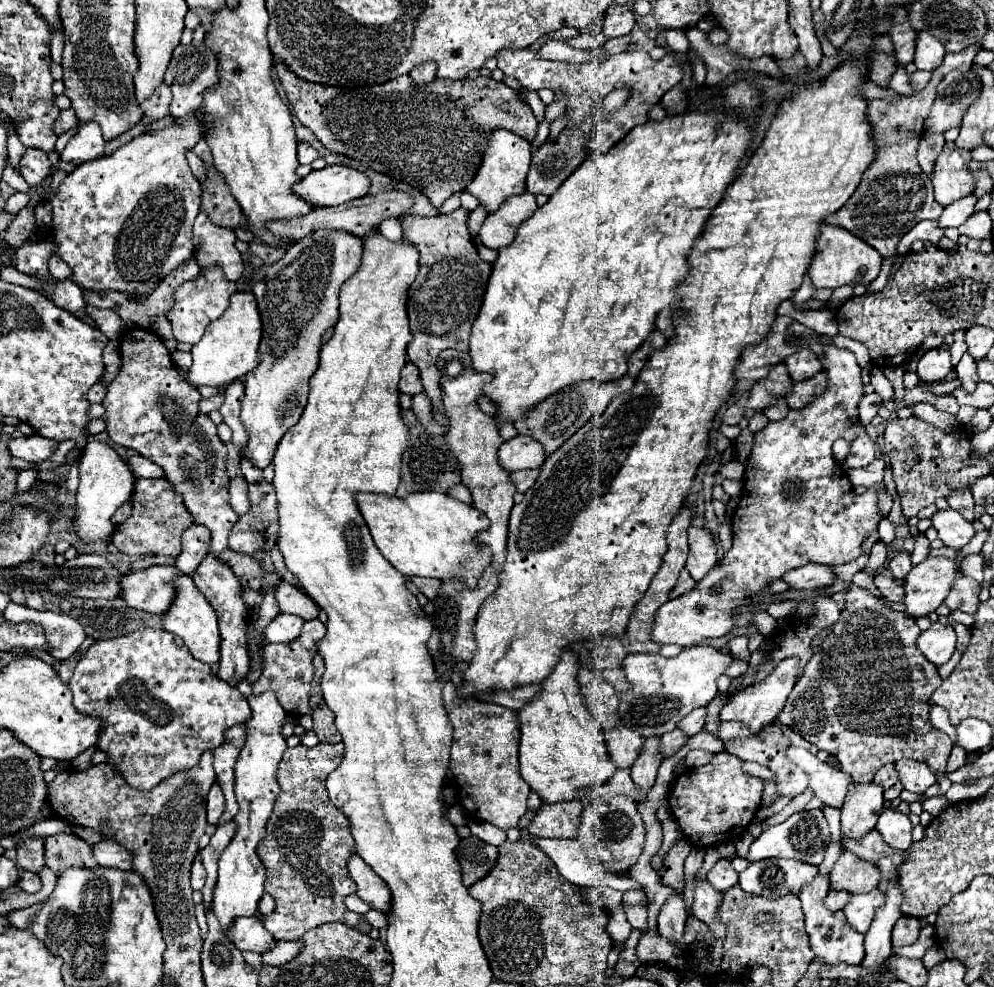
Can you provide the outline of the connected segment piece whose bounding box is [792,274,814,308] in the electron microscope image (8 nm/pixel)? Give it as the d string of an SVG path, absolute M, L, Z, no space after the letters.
M806 274L806 276L804 276L802 286L800 286L800 290L794 294L792 302L794 302L798 308L804 308L804 302L806 302L806 300L810 300L810 298L812 298L812 294L814 294L814 288L812 288L812 282L810 282L810 278L808 278L808 274Z

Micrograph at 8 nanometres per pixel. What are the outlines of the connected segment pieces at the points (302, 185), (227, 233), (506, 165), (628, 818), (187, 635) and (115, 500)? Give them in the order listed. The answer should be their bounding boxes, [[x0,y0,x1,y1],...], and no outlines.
[[294,166,370,206],[194,212,244,282],[466,128,532,212],[578,796,644,872],[164,576,220,664],[74,440,134,544]]

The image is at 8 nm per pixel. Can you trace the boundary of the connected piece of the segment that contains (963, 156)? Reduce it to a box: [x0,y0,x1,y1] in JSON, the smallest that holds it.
[932,146,974,206]

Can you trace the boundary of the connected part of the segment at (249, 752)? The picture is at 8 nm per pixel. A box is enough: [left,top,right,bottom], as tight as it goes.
[212,692,288,930]

